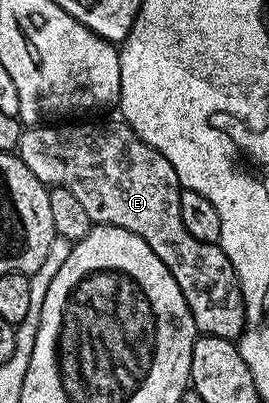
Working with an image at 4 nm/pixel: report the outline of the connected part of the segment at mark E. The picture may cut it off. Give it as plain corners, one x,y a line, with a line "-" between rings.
79,120
74,124
44,124
26,127
19,135
17,156
23,161
25,168
29,168
29,172
33,172
33,176
37,176
37,180
41,180
44,186
48,188
63,186
69,192
73,192
73,196
77,196
77,200
85,208
85,212
89,212
92,223
125,228
129,232
141,236
141,240
145,240
145,244
149,244
149,248
153,248
153,252
157,252
157,256
165,264
165,268
169,268
173,280
177,280
177,288
181,288
181,292
185,296
185,304
189,304
189,312
195,321
195,329
200,335
208,334
209,336
221,336
232,340
238,339
247,324
247,317
245,316
243,293
239,287
237,272
233,268
233,264
229,264
229,256
225,256
225,252
219,245
213,242
202,242
197,240
197,236
189,236
189,232
185,232
185,224
181,220
181,204
179,203
181,187
177,172
173,172
173,164
169,164
169,160
165,160
165,156
161,156
161,152
157,152
149,144
142,142
137,136
137,132
133,132
133,128
129,128
126,122
122,120
116,120
116,122
95,121
99,120

